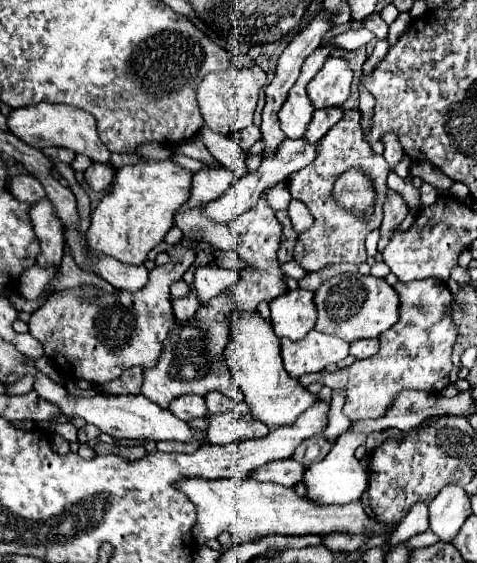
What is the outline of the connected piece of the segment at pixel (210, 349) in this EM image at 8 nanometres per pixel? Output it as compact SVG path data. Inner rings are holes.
M267 193L261 195L257 205L253 205L247 213L235 219L235 223L241 223L241 235L237 237L237 253L247 267L239 271L239 279L231 289L203 303L197 309L193 321L177 321L177 327L171 329L165 339L167 347L163 349L159 363L153 369L143 371L145 381L141 387L141 395L145 395L163 409L167 409L175 397L187 393L207 395L211 391L221 391L235 403L243 401L241 387L233 381L225 361L225 349L231 341L231 315L253 313L257 311L257 305L261 301L269 301L287 293L285 273L277 259L277 251L281 245L281 223L277 221L275 211L267 203Z

